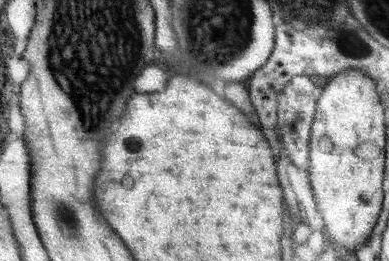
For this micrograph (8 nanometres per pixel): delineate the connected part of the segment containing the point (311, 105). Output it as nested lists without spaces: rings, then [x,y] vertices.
[[[296,76],[292,78],[290,86],[282,90],[280,94],[280,120],[278,128],[282,132],[282,140],[290,152],[290,158],[296,166],[302,170],[310,170],[312,162],[312,134],[314,134],[314,124],[318,118],[318,100],[320,100],[320,90],[308,76]]]

